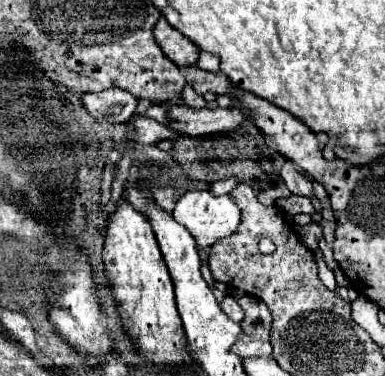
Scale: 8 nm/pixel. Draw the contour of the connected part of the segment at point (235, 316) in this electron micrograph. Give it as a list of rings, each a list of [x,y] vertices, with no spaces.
[[[225,295],[221,307],[223,307],[223,313],[225,313],[231,321],[241,323],[241,319],[243,319],[243,309],[237,305],[237,301],[235,301],[231,295]]]

